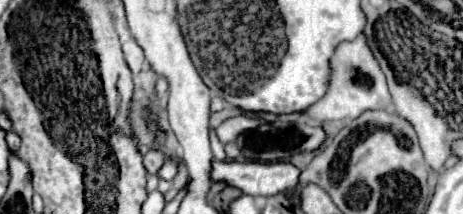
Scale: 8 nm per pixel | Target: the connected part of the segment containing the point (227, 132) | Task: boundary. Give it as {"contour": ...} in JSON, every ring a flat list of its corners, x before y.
{"contour":[[238,115,232,119,226,119,220,127,218,127,218,139,226,145,226,143,234,143,238,135,242,135,244,131,256,129,260,125,260,119,252,119,248,115]]}

